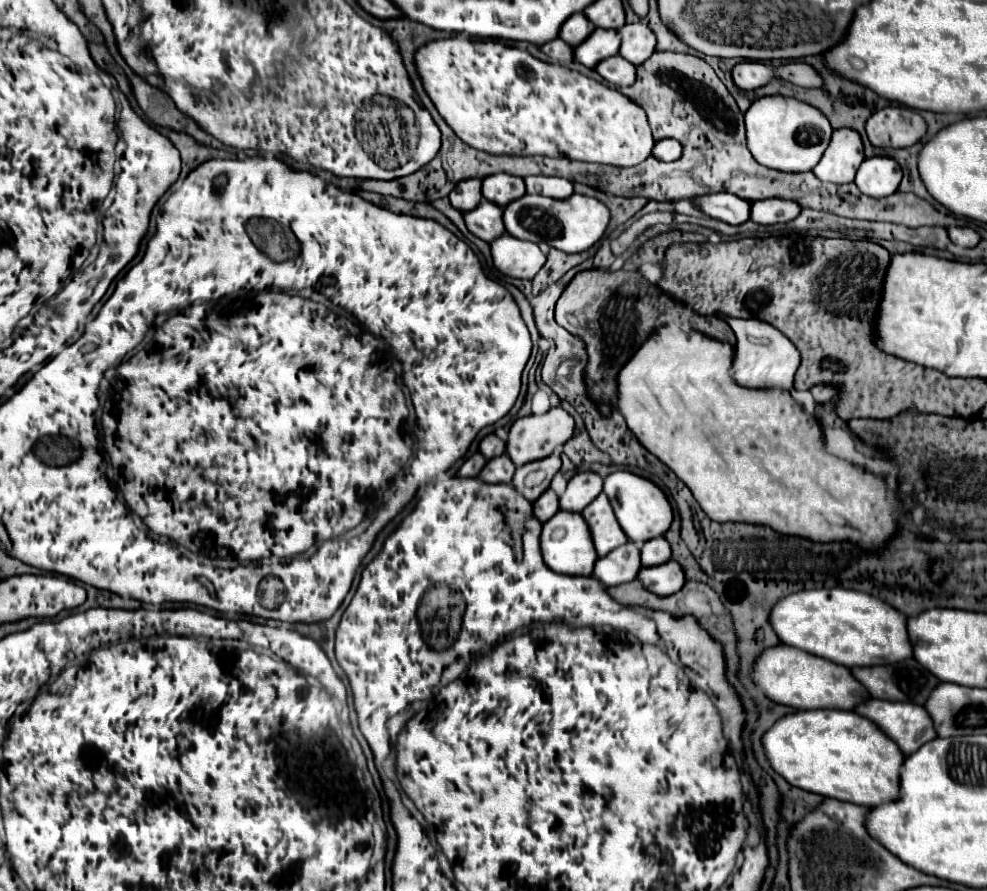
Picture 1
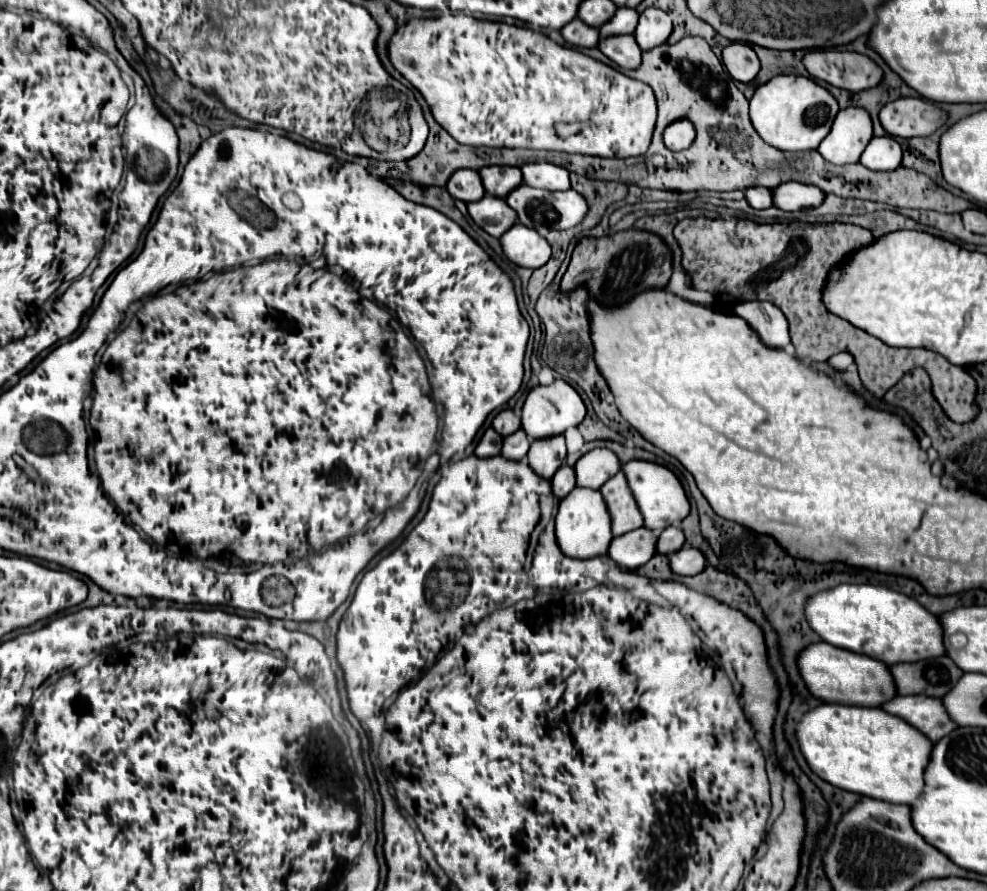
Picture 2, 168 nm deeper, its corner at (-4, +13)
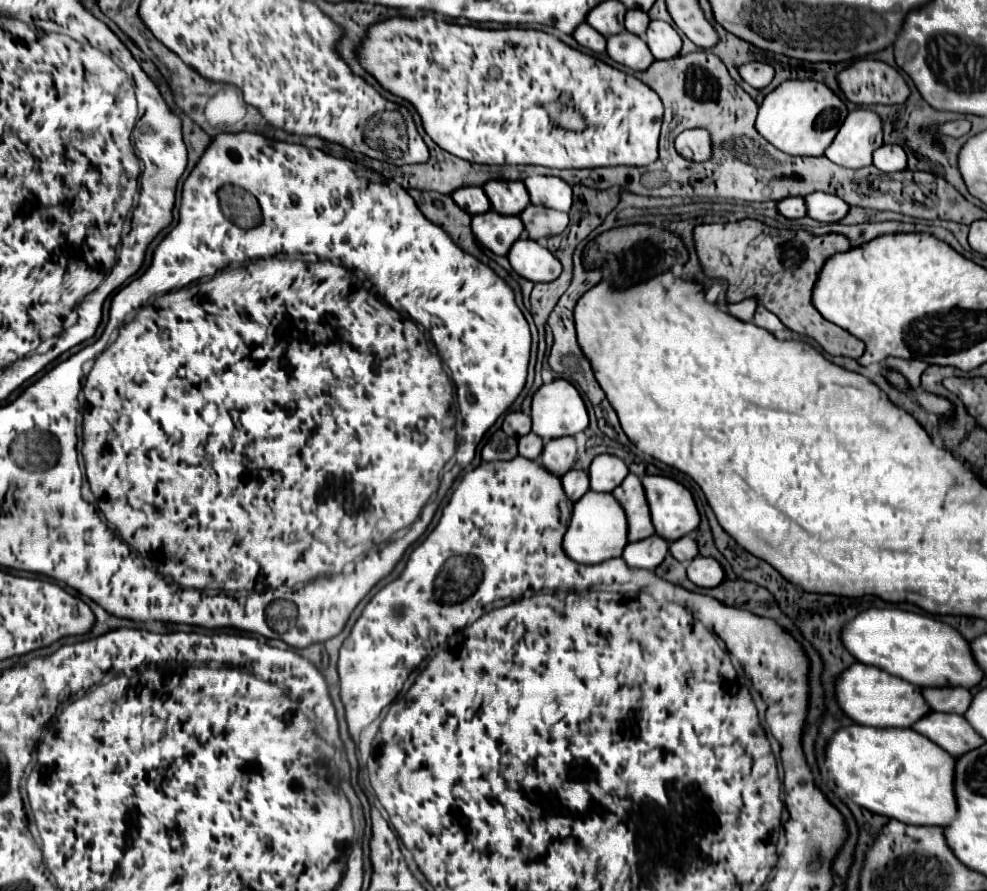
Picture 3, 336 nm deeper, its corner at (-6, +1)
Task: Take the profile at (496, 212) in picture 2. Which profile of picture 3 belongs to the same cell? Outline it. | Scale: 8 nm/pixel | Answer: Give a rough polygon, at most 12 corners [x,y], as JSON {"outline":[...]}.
{"outline":[[496,211],[472,217],[474,237],[506,257],[520,239],[520,217]]}

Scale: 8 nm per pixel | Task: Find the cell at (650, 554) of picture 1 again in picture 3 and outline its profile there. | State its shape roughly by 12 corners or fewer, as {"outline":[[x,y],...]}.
{"outline":[[686,535],[670,545],[678,561],[692,561],[698,555],[698,543]]}

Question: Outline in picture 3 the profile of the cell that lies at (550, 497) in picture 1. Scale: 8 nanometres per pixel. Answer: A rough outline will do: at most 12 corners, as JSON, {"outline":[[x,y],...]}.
{"outline":[[570,469],[562,485],[570,501],[578,501],[590,489],[582,469]]}

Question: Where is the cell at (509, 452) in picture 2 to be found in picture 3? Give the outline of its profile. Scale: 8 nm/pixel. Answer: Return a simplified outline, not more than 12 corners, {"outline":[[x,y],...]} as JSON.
{"outline":[[536,433],[518,441],[518,453],[526,459],[538,459],[544,441]]}

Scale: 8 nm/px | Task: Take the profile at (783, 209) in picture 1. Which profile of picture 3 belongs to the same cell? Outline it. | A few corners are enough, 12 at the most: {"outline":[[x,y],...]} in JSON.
{"outline":[[822,191],[806,195],[808,215],[836,223],[850,211],[846,201]]}

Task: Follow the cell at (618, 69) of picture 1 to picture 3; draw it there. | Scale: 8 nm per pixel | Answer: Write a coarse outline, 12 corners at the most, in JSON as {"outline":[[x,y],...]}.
{"outline":[[628,31],[610,35],[616,63],[644,71],[654,61],[646,41]]}

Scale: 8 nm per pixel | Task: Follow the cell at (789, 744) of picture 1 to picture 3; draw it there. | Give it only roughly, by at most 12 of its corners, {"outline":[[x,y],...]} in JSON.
{"outline":[[852,725],[826,763],[872,813],[948,827],[954,757],[914,729]]}

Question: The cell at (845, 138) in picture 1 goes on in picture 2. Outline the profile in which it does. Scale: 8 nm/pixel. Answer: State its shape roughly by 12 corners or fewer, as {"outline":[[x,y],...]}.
{"outline":[[860,107],[836,115],[818,153],[834,165],[858,163],[872,139]]}

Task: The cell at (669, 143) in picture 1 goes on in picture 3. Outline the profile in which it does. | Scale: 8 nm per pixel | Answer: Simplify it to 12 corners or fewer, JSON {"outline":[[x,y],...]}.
{"outline":[[706,129],[678,135],[676,151],[690,161],[712,157]]}

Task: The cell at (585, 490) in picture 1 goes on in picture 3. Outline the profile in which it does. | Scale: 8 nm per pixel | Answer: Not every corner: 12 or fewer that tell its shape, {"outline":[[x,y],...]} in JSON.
{"outline":[[616,455],[592,461],[590,489],[610,493],[624,481],[628,467]]}

